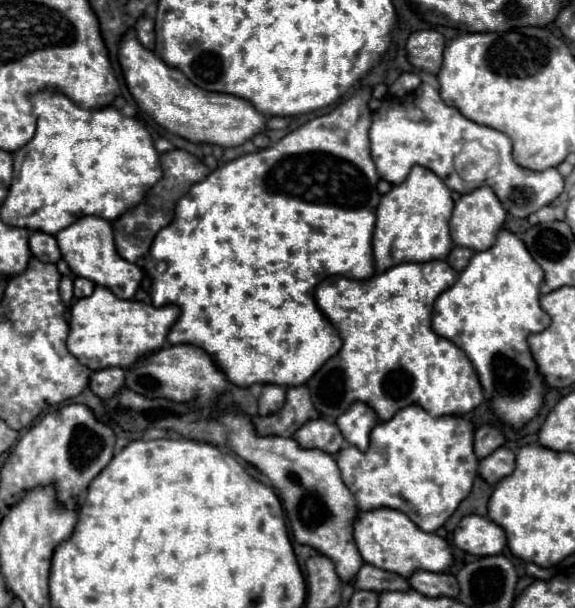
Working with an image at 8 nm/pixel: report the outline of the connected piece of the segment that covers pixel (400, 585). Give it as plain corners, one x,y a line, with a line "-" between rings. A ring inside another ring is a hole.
363,565
357,573
357,581
355,581
355,589
367,589
367,591
409,591
411,585
405,577
391,573
391,571
383,571
379,567
373,565

